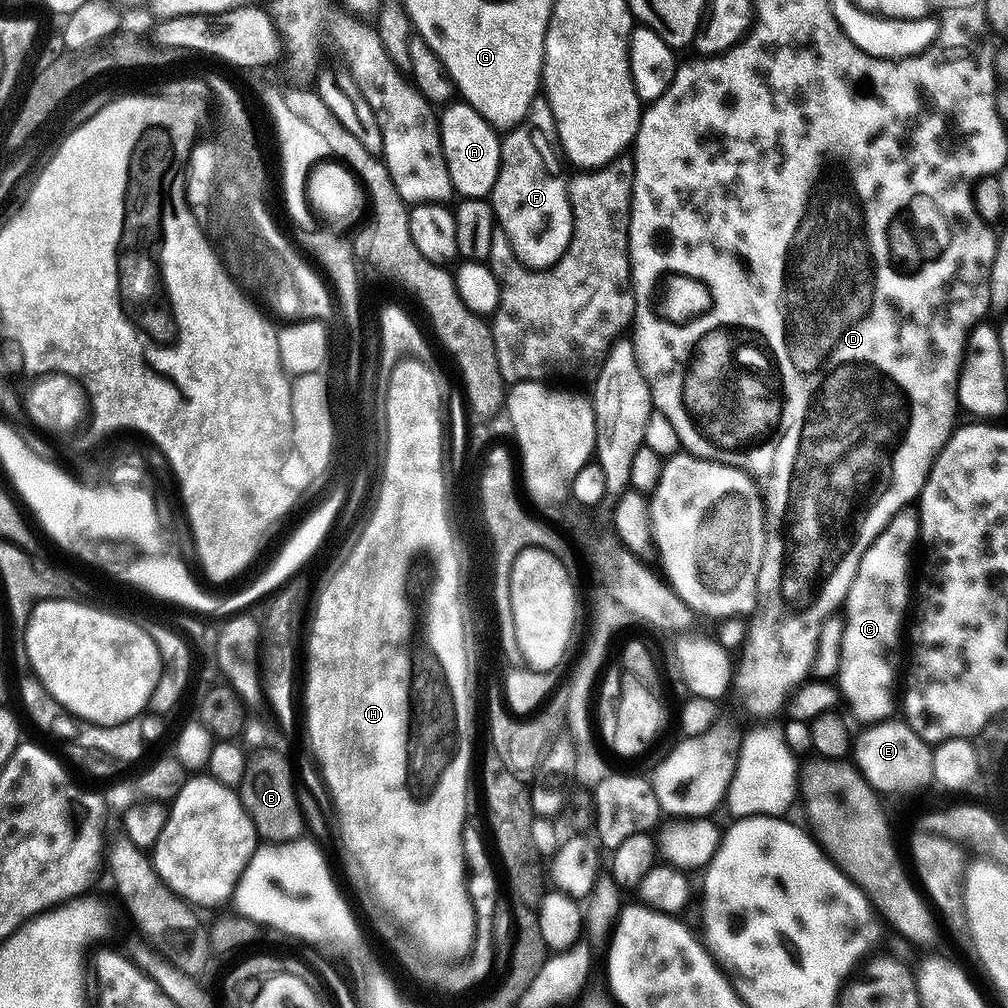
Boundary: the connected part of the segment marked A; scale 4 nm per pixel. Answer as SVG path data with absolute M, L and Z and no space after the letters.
M452 102L439 113L438 123L442 150L446 158L446 170L450 170L450 182L457 197L479 200L491 193L500 169L500 141L497 129L491 128L474 110L463 102Z

